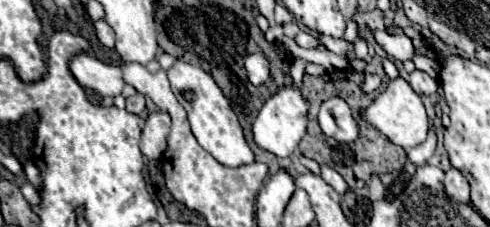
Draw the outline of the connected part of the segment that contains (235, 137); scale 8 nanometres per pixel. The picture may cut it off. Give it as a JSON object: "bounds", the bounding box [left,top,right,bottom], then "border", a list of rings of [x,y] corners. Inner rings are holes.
{"bounds":[166,59,254,167],"border":[[[180,59],[174,61],[174,65],[166,71],[170,85],[172,85],[172,93],[178,97],[178,101],[184,105],[184,109],[188,111],[188,121],[192,125],[192,133],[198,139],[198,143],[212,153],[222,165],[228,167],[240,167],[246,163],[254,161],[254,153],[248,147],[242,127],[238,123],[236,113],[232,111],[228,99],[222,95],[220,87],[216,85],[216,81],[212,79],[212,75],[208,75],[204,69],[194,67],[190,63],[184,63]]]}

